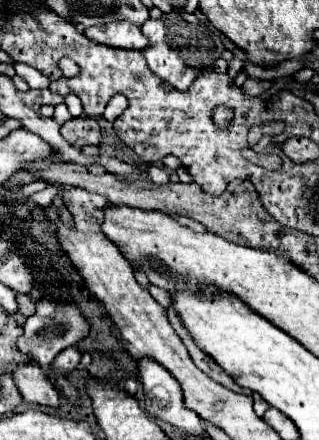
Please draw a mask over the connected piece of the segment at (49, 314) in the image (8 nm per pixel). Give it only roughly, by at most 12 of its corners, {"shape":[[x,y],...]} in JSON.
{"shape":[[38,300],[18,346],[48,368],[90,332],[80,308]]}

